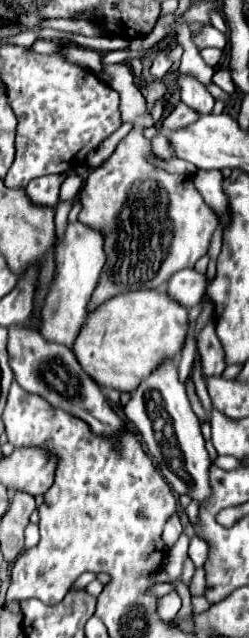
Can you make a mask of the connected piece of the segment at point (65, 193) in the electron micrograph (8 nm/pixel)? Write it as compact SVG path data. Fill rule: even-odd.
M67 176L65 182L61 184L61 192L59 192L59 202L69 202L69 200L75 200L75 196L79 194L81 190L81 184L83 180L79 176Z

